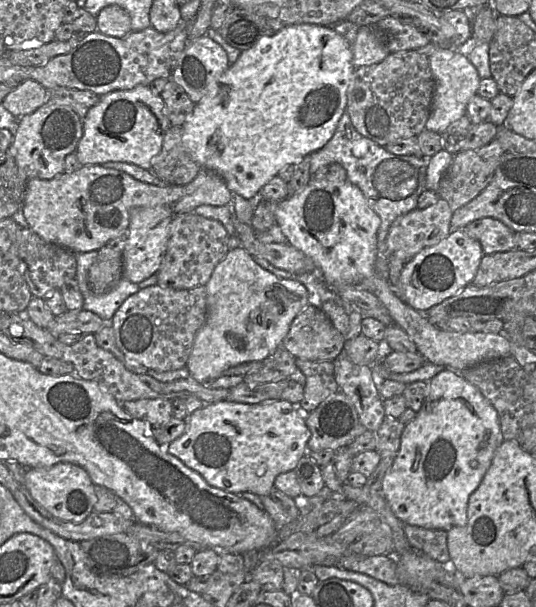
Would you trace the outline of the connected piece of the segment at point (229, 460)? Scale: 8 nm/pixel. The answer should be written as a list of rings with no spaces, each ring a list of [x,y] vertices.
[[[283,399],[256,404],[229,400],[205,403],[188,415],[184,433],[165,448],[198,472],[209,485],[233,494],[251,492],[263,497],[274,489],[274,481],[279,474],[294,471],[300,459],[307,455],[311,432],[305,416],[298,406]]]

